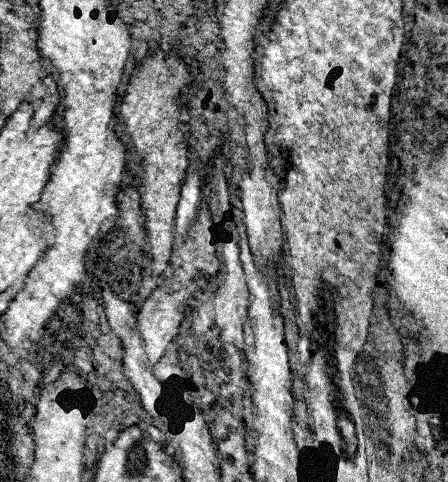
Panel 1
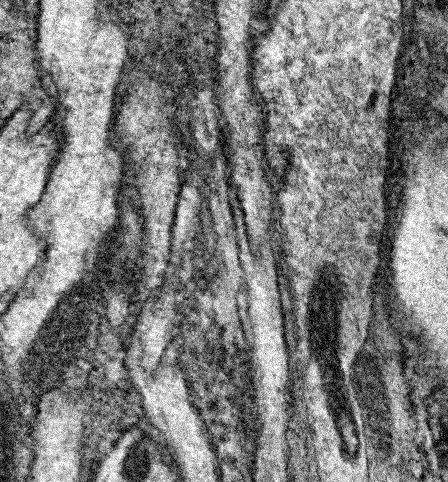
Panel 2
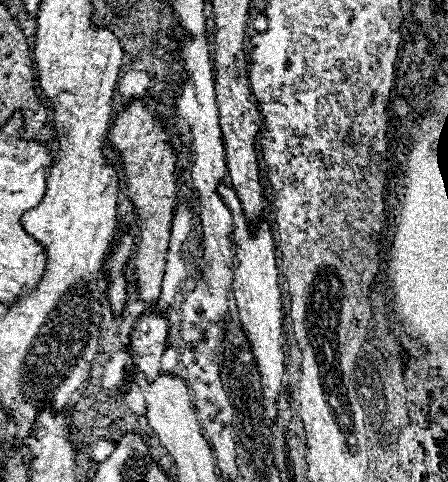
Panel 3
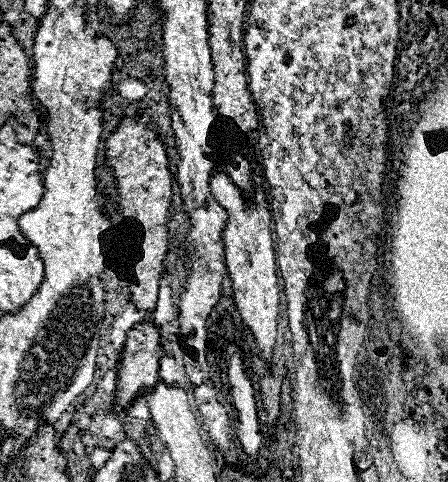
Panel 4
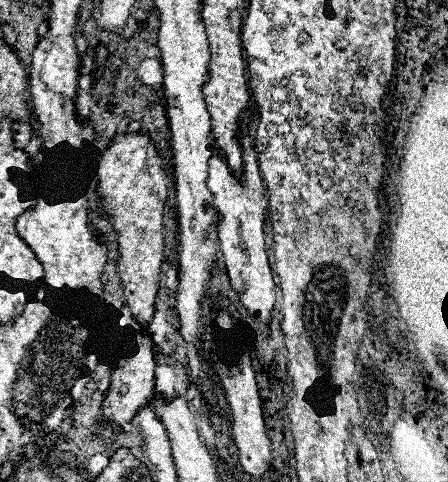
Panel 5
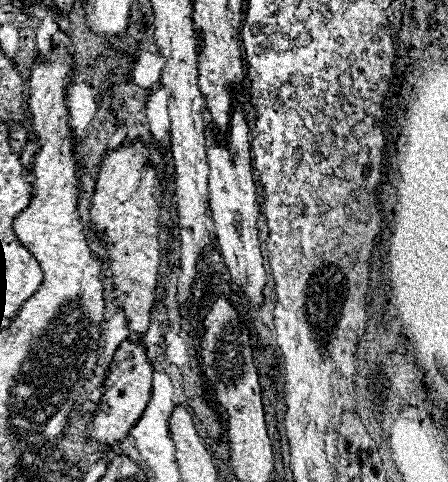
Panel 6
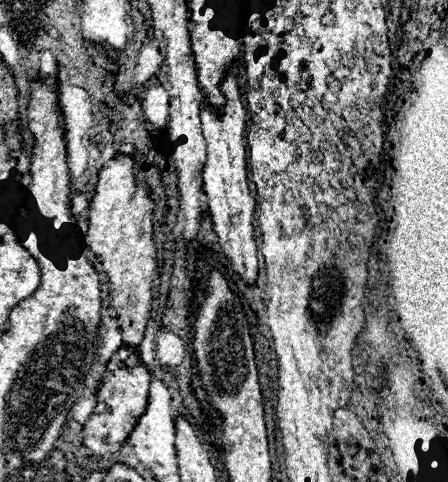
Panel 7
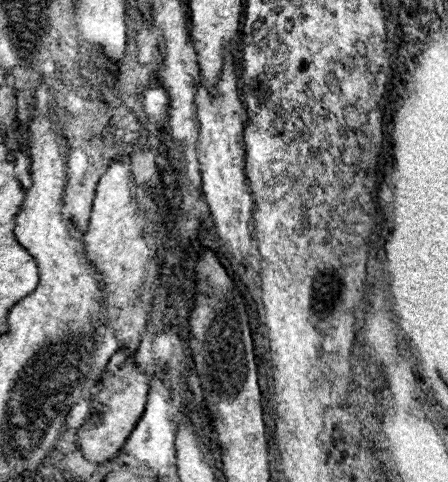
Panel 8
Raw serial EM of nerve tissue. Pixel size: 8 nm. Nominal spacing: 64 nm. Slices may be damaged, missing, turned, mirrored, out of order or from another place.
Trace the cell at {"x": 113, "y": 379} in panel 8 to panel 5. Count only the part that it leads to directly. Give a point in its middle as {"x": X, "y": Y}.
{"x": 133, "y": 380}

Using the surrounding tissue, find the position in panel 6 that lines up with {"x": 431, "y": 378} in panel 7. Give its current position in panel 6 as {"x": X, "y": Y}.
{"x": 431, "y": 378}

